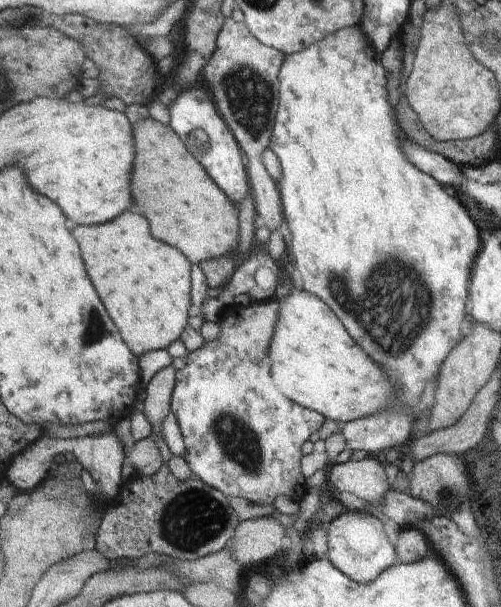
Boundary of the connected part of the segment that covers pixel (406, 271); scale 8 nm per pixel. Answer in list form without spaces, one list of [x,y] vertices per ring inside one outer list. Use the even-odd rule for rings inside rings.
[[[361,27],[342,29],[340,32],[327,36],[324,40],[309,46],[302,52],[286,54],[284,64],[280,71],[281,99],[280,109],[277,112],[277,129],[273,129],[273,145],[270,148],[279,156],[283,168],[282,182],[279,189],[284,203],[284,216],[292,234],[290,250],[294,257],[295,268],[300,272],[304,282],[303,289],[320,297],[340,317],[343,325],[349,330],[351,337],[374,359],[386,373],[396,376],[396,401],[388,408],[370,416],[353,420],[340,425],[342,434],[346,437],[351,450],[366,451],[368,454],[385,453],[394,448],[404,451],[403,443],[409,439],[411,433],[411,405],[419,399],[427,381],[439,377],[439,371],[448,353],[459,343],[461,329],[459,323],[463,317],[468,317],[470,273],[472,263],[480,250],[479,229],[467,215],[467,212],[453,197],[449,197],[439,182],[418,170],[401,153],[401,142],[405,139],[398,123],[395,109],[390,104],[388,92],[388,71],[382,64],[381,55],[377,54],[374,45]]]

